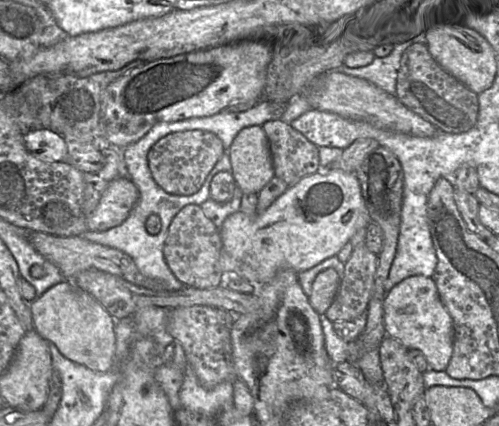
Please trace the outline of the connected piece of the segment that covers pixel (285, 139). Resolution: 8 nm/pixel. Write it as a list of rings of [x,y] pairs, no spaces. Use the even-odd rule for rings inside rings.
[[[278,119],[267,121],[262,127],[269,140],[276,177],[292,186],[308,175],[323,171],[319,147],[291,124]]]

